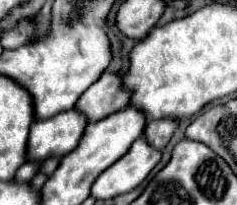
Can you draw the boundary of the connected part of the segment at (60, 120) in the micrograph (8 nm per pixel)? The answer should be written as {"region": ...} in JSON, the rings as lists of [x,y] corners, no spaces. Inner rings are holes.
{"region":[[[77,108],[55,114],[47,120],[35,120],[29,134],[27,160],[47,160],[51,156],[65,156],[81,140],[87,116]]]}

